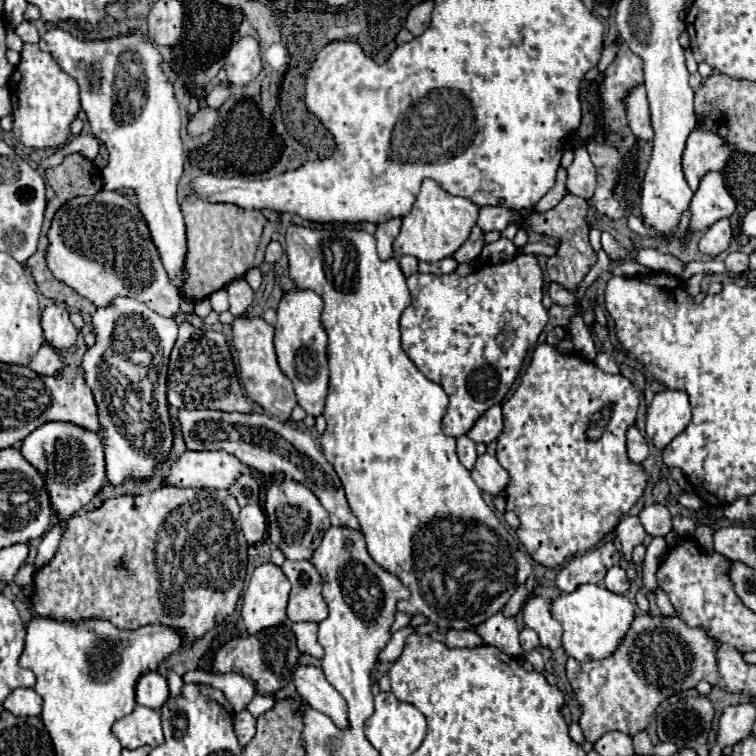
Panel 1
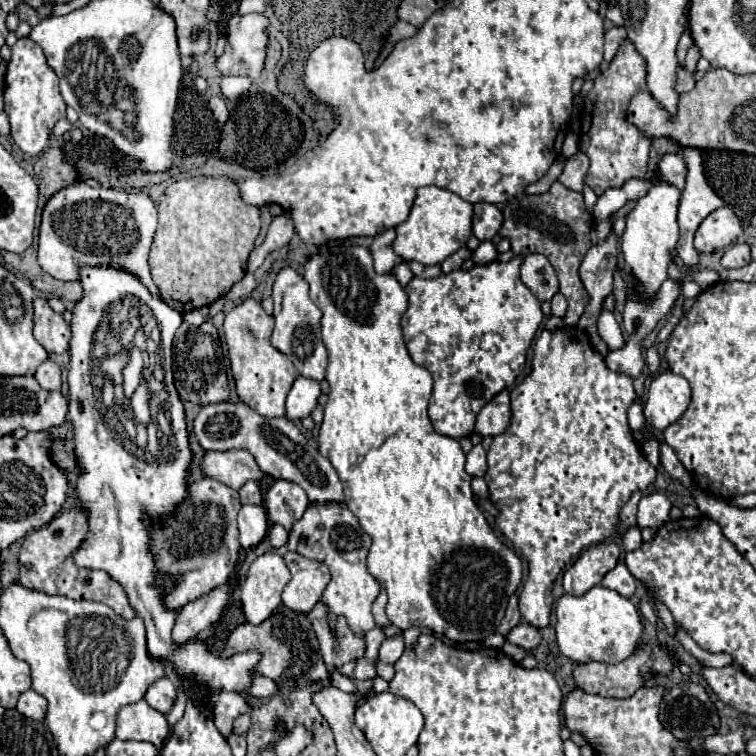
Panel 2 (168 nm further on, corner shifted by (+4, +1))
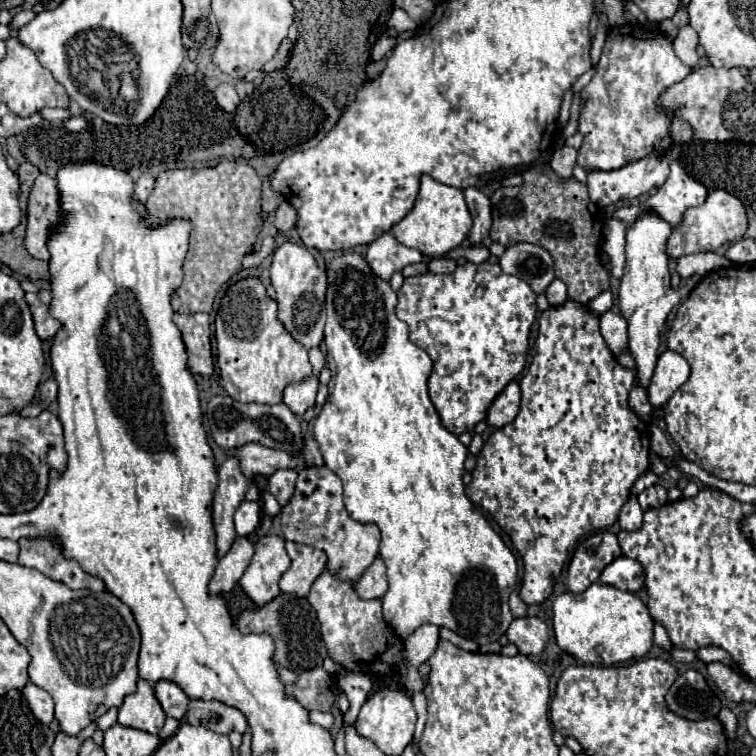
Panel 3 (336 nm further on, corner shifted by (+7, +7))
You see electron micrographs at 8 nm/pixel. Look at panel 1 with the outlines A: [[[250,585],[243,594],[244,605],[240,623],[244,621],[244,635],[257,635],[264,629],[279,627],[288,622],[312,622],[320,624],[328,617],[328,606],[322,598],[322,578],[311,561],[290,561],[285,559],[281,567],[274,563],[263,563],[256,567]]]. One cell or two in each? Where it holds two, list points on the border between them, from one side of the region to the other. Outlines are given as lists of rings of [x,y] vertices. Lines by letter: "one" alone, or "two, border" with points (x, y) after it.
A: two, border (281, 567), (281, 571), (290, 586), (286, 608), (287, 620)

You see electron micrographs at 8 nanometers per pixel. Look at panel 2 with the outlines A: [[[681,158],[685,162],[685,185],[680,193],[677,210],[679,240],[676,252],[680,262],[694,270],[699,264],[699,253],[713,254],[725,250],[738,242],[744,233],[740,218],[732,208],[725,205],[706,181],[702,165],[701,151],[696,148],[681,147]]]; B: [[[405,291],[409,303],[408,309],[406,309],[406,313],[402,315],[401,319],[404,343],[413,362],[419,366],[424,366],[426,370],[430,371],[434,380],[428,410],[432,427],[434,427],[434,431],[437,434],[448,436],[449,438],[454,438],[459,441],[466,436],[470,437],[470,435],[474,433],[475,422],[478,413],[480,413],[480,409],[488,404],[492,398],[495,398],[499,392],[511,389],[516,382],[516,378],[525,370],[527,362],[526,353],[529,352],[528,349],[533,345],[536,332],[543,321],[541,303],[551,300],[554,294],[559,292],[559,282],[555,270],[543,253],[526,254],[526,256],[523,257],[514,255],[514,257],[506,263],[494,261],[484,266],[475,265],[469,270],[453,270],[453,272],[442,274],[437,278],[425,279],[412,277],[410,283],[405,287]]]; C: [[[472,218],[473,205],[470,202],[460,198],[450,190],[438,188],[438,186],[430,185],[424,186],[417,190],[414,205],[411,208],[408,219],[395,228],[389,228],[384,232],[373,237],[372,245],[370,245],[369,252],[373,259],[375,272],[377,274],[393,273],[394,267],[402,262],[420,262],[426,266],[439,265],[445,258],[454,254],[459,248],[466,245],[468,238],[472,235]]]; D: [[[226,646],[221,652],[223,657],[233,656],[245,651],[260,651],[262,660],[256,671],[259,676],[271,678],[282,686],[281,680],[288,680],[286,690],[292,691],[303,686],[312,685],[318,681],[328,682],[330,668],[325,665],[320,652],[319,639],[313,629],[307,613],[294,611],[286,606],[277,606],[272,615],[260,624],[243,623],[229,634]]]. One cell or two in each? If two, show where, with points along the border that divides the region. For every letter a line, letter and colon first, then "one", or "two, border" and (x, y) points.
A: two, border (723, 203), (720, 207), (714, 209), (695, 230), (692, 242), (698, 253)
B: two, border (523, 257), (519, 265), (520, 279), (541, 302)
C: two, border (395, 229), (392, 248), (405, 260)
D: one

